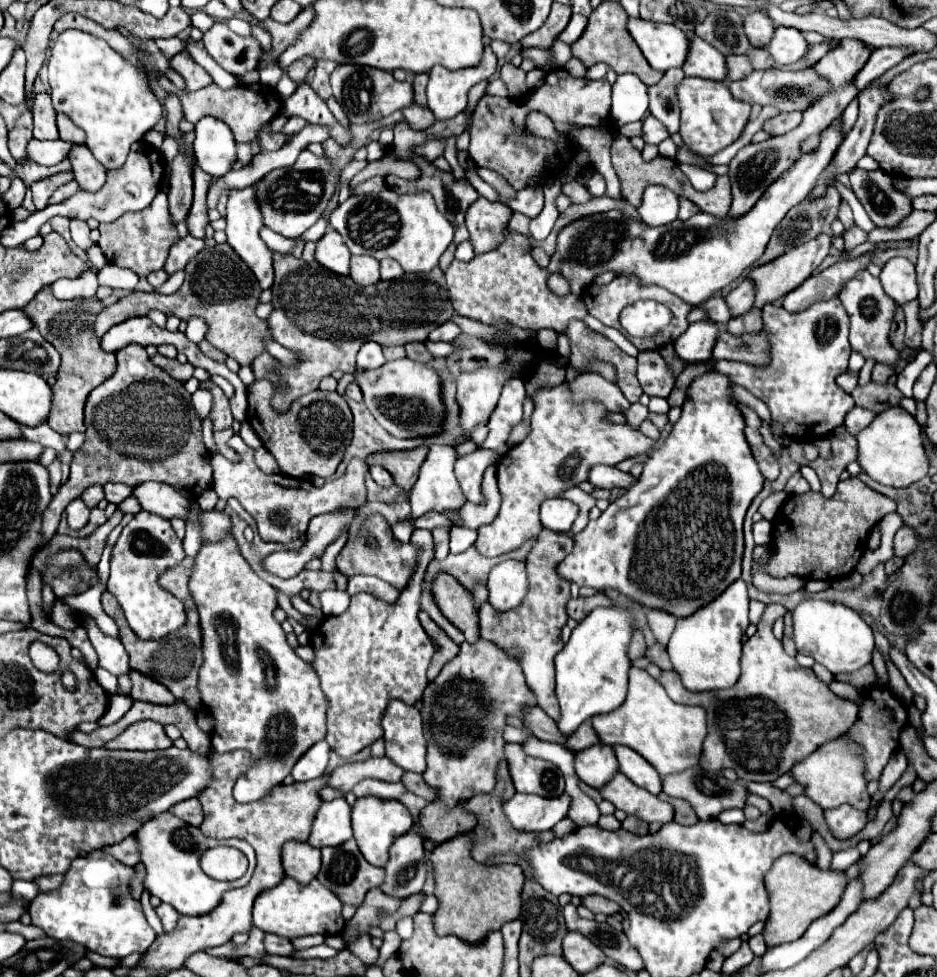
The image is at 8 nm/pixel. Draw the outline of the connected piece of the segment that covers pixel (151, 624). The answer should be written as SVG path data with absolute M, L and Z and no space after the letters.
M145 510L133 516L113 546L107 590L117 598L125 612L127 624L141 640L161 640L185 624L187 614L183 604L157 582L165 570L177 566L183 558L183 544L171 528L171 522Z

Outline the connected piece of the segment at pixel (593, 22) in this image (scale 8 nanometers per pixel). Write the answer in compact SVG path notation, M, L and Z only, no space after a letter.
M601 2L589 16L589 24L585 28L585 32L581 34L581 38L571 46L573 56L579 58L583 64L597 64L597 62L607 62L615 74L625 74L631 72L635 76L641 78L643 84L651 86L657 84L661 80L661 72L655 72L643 52L639 52L639 46L635 44L635 40L631 38L629 30L627 30L627 12L623 10L623 6L619 2Z

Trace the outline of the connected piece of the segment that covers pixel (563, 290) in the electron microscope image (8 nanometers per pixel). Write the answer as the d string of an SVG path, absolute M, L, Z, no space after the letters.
M553 274L553 276L549 278L549 288L551 288L551 292L555 292L555 294L559 294L559 296L571 294L569 282L567 282L563 276L559 276L559 274Z

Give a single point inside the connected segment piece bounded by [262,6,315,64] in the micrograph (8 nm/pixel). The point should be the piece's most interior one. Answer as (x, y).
(283, 35)

